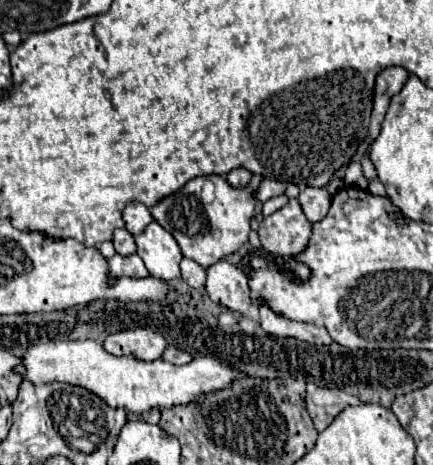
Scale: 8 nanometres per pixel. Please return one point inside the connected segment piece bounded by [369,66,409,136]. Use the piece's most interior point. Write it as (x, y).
(390, 81)

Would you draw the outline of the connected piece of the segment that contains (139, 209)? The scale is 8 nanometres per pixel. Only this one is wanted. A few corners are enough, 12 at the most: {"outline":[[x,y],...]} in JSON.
{"outline":[[131,202],[123,210],[125,228],[139,234],[153,222],[145,204]]}

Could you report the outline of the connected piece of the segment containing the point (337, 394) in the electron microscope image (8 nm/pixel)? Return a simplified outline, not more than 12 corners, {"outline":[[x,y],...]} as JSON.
{"outline":[[307,384],[305,402],[317,432],[357,400],[341,390]]}

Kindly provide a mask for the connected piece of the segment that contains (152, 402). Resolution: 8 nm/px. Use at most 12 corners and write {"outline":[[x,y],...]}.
{"outline":[[99,342],[35,344],[33,384],[83,386],[143,414],[245,376],[213,356],[175,366],[111,356]]}

